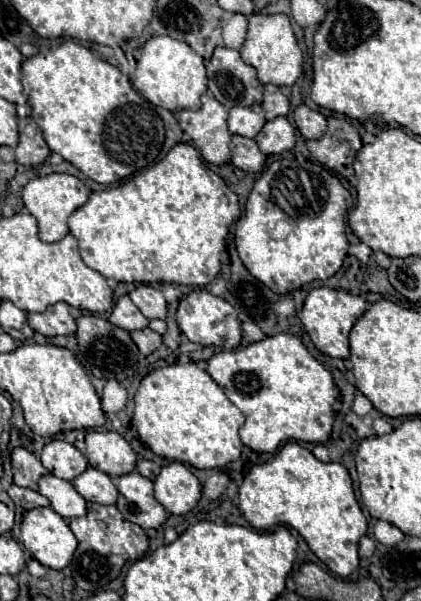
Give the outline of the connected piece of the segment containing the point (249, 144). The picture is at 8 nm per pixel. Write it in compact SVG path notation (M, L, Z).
M233 135L231 153L233 153L231 163L243 171L249 171L249 173L259 173L267 159L253 139L247 139L241 135Z

